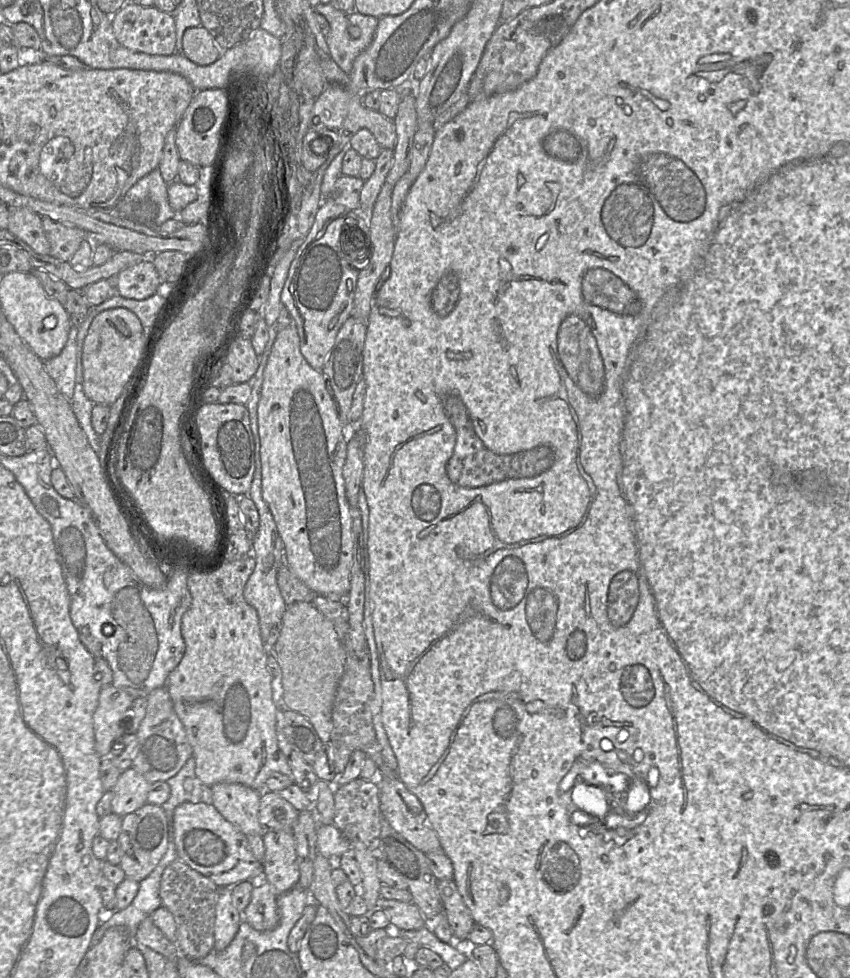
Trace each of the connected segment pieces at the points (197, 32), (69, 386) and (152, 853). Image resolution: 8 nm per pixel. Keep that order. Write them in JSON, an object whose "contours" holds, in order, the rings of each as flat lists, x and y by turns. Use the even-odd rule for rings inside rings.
{"contours":[[[198,26,184,32,182,54,195,64,206,66,220,57,221,49,208,30,203,26]],[[71,325,66,345,60,354,43,361,45,371,68,400,72,399,75,387,77,333,78,326]],[[145,803,136,811,123,816,117,841,121,849,119,867,127,878,142,881,155,869,168,847,168,821,164,809,160,805]]]}

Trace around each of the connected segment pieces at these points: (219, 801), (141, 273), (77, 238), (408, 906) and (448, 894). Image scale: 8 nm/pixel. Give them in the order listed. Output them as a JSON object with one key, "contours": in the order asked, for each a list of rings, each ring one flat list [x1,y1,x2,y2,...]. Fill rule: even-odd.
{"contours":[[[217,783,210,787,211,801,218,812,244,835,263,835,258,819,260,792,237,783]],[[150,255,121,270,112,281,117,294,135,300,149,298,156,293,161,284]],[[48,216,42,217,42,225,50,243,50,255,62,261,69,262,81,242,89,236,79,227,67,226]],[[379,898,378,908,390,918,394,930,418,930,426,926,426,920,413,902,402,902]],[[438,880,437,889,448,923,457,939,468,939,475,924,453,880]]]}

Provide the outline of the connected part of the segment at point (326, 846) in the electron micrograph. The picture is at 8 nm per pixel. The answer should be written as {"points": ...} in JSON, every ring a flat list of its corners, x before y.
{"points":[[319,824,316,828,317,852,332,860,332,869,339,868,338,859,350,854,351,843,339,829,332,824]]}

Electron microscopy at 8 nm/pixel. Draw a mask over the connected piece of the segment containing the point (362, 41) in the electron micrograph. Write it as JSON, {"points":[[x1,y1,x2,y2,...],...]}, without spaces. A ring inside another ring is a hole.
{"points":[[319,4,317,12,326,18,330,26,326,42,331,56,336,64,346,74,349,74,355,58,370,45,376,31,378,18,361,14,356,18,348,19,347,14,333,5],[348,25,360,28,359,38,352,38,349,35]]}

